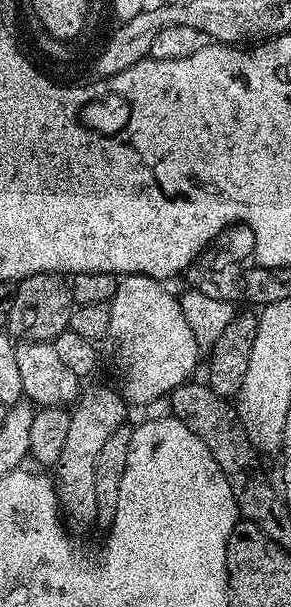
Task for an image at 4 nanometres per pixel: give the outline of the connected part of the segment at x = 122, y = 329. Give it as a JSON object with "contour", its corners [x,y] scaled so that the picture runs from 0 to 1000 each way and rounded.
{"contour":[[[498,451],[423,455],[402,465],[392,489],[371,499],[378,539],[364,554],[385,563],[385,585],[399,590],[399,605],[412,610],[409,649],[430,666],[509,664],[557,651],[588,649],[612,634],[643,629],[680,601],[687,573],[667,558],[663,544],[639,529],[608,488],[591,486],[553,461],[502,456]]]}

